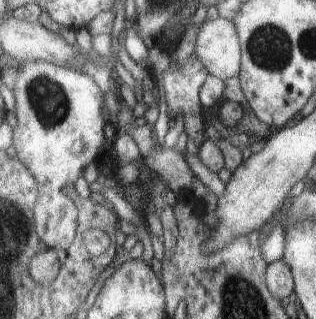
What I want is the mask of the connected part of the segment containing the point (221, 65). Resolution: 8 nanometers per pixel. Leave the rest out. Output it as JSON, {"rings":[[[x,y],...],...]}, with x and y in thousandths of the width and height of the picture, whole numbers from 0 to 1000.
{"rings":[[[658,60],[620,107],[620,169],[652,194],[671,235],[731,248],[766,232],[772,138],[744,63]]]}

